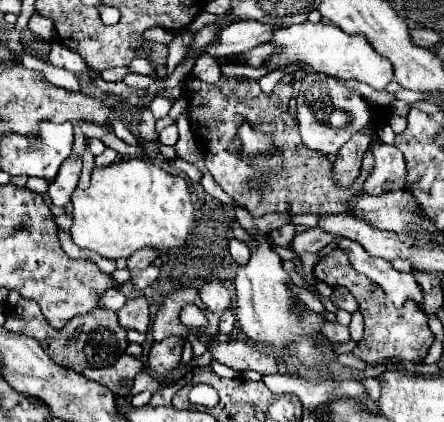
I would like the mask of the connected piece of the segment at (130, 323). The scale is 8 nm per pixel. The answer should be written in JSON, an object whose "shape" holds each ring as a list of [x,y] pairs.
{"shape":[[[136,297],[130,299],[120,311],[118,311],[118,321],[124,329],[136,329],[138,333],[148,331],[150,323],[150,309],[146,297]]]}

